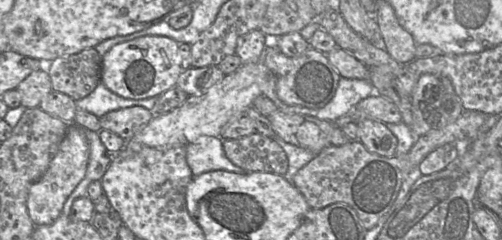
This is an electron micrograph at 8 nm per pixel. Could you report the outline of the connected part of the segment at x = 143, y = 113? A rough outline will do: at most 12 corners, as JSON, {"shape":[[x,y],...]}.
{"shape":[[133,106],[99,118],[101,129],[130,140],[154,117]]}

